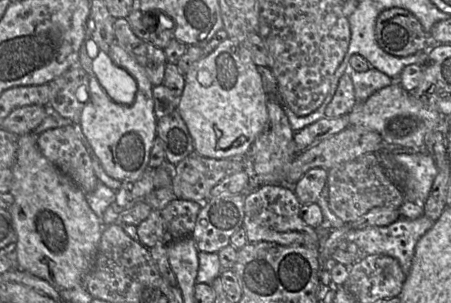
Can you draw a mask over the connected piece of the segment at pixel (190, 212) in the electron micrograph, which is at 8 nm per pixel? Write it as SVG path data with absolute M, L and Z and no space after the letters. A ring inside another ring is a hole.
M175 199L162 209L154 209L136 226L139 241L148 249L191 236L202 203Z

